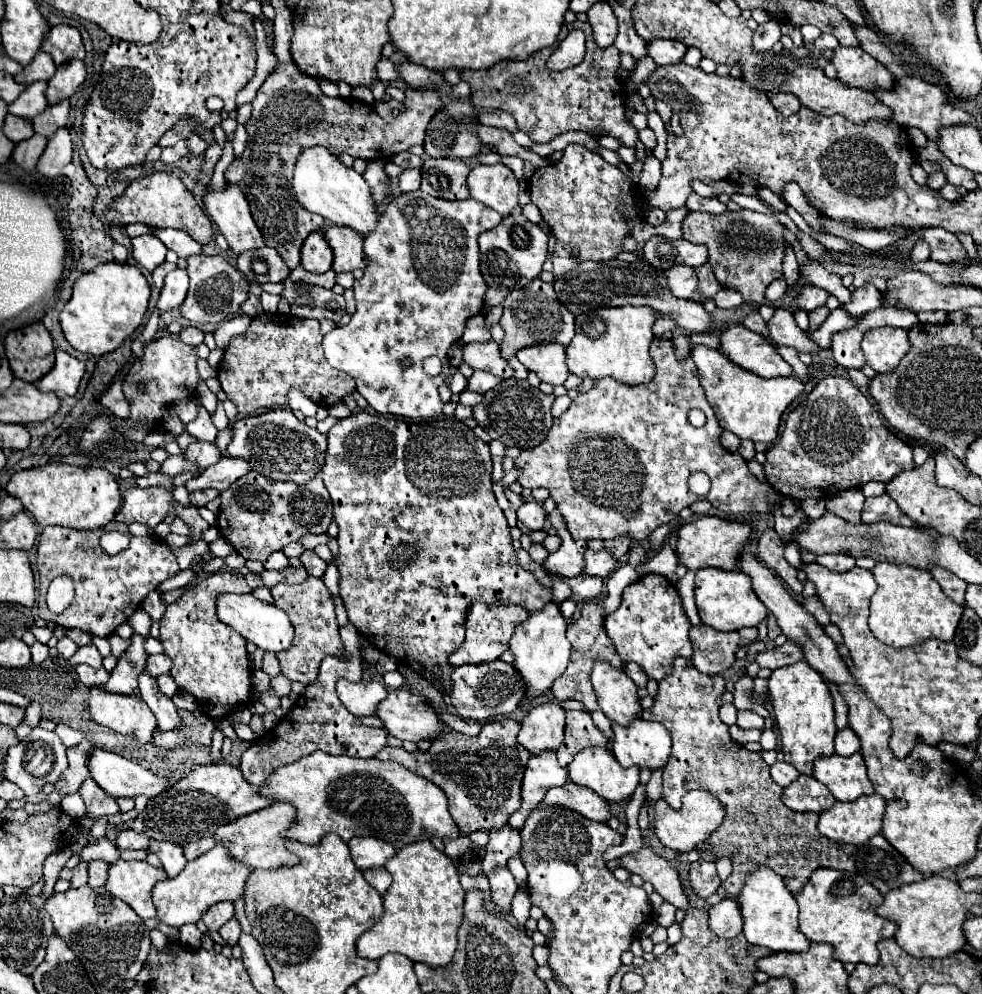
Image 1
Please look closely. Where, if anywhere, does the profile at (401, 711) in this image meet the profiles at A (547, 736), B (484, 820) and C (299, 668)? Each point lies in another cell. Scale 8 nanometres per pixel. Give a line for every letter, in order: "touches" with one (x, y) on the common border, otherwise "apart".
A: apart
B: touches (440, 735)
C: apart

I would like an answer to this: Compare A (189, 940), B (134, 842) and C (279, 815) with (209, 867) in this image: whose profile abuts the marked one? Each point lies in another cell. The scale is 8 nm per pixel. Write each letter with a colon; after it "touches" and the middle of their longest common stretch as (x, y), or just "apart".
A: touches (186, 923)
B: apart
C: touches (232, 857)

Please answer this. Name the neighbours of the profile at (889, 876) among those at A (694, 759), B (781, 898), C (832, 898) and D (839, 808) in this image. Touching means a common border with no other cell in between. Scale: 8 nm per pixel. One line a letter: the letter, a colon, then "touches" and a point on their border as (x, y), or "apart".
A: touches (854, 859)
B: apart
C: touches (869, 882)
D: touches (867, 840)

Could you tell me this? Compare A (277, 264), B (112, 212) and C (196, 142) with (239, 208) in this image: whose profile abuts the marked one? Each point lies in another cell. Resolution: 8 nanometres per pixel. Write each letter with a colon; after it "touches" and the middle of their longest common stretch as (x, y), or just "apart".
A: touches (251, 250)
B: touches (207, 215)
C: apart

